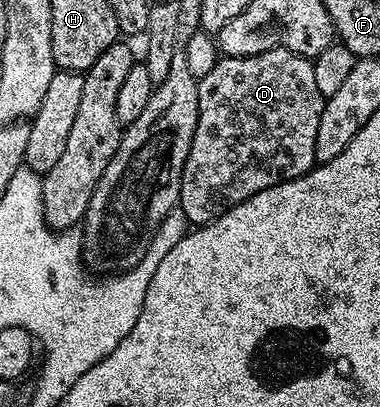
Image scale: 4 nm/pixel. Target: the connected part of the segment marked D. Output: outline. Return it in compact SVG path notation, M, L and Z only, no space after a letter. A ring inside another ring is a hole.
M274 47L256 55L220 58L219 63L199 80L197 133L193 133L193 145L189 145L189 157L181 173L177 207L188 224L212 223L233 209L233 205L241 205L251 187L231 187L231 183L255 183L255 187L263 188L263 183L277 185L275 179L284 183L309 174L316 166L317 125L321 125L324 102L325 96L317 89L313 77L312 60L289 49ZM239 163L259 163L259 167L243 167L243 171L239 171Z

